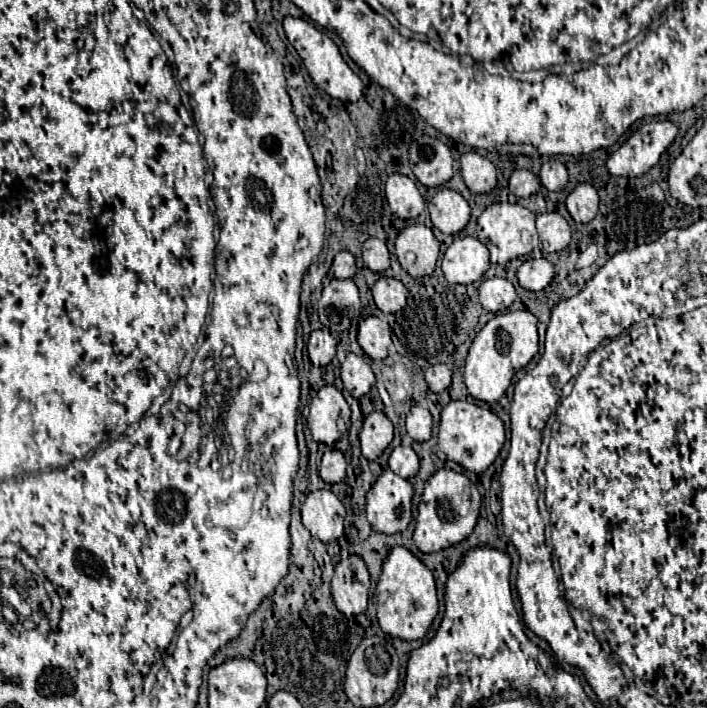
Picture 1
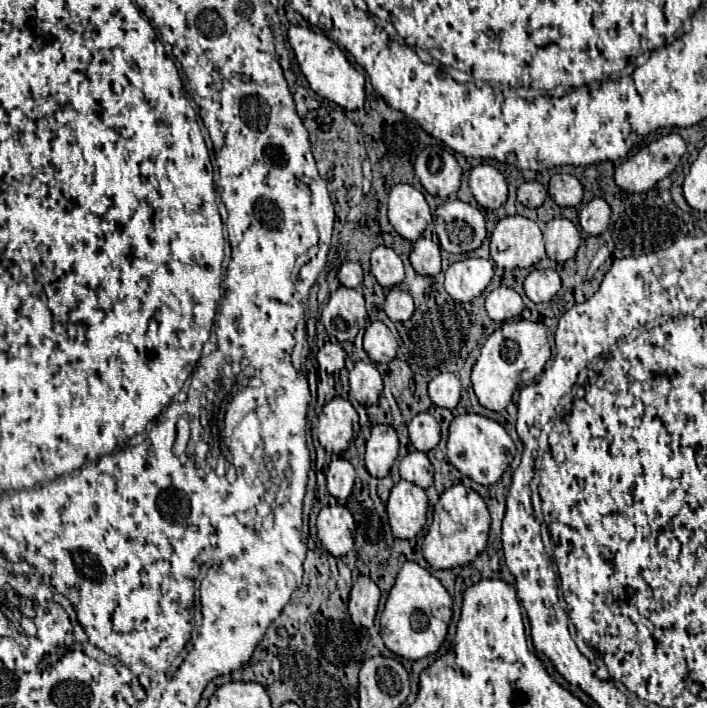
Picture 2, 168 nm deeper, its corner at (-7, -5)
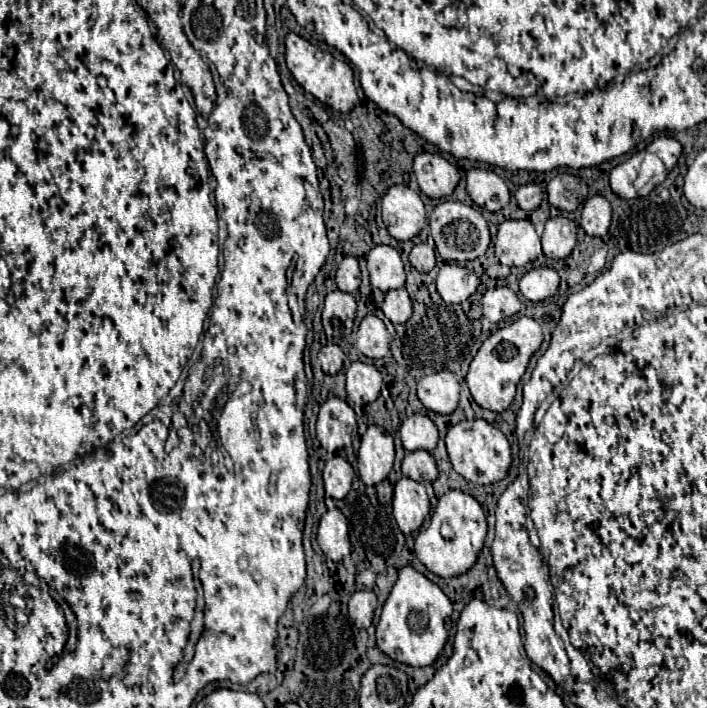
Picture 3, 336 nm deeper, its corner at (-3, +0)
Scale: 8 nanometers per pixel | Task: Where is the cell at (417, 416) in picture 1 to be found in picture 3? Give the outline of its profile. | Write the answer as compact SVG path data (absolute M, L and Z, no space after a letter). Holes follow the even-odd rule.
M412 414L400 426L400 440L408 452L428 450L432 452L438 444L438 428L424 414Z

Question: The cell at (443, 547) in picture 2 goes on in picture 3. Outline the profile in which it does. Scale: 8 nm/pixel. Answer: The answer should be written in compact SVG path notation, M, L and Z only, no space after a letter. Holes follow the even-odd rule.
M450 490L438 498L438 506L432 514L432 522L426 530L422 530L418 534L414 552L416 552L418 560L436 576L454 578L454 576L466 574L474 566L474 562L484 546L484 538L486 538L486 514L484 514L482 506L478 504L478 500L460 490ZM442 522L448 522L452 526L452 530L456 534L456 538L452 542L442 538L442 534L440 534Z

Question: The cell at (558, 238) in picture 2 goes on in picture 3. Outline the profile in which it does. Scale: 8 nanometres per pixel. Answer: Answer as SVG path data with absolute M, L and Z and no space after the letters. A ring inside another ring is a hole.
M564 216L550 218L542 234L542 250L548 258L566 258L576 246L576 224Z

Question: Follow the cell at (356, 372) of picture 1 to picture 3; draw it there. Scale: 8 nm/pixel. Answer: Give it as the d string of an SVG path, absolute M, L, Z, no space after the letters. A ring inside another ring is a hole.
M352 362L352 366L346 370L346 392L348 392L348 404L352 406L364 406L374 402L380 396L382 390L382 374L372 366L364 362Z

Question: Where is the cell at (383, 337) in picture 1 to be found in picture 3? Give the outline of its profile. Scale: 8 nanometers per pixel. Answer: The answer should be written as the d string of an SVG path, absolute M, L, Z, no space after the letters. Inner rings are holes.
M368 314L358 328L356 348L368 358L384 358L390 352L390 334L378 316Z

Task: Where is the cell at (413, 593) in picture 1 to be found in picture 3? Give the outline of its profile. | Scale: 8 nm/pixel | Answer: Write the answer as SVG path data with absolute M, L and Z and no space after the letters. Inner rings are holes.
M404 566L398 580L382 606L382 616L376 626L376 644L392 660L408 666L430 666L438 660L448 640L452 604L446 594L412 566Z

